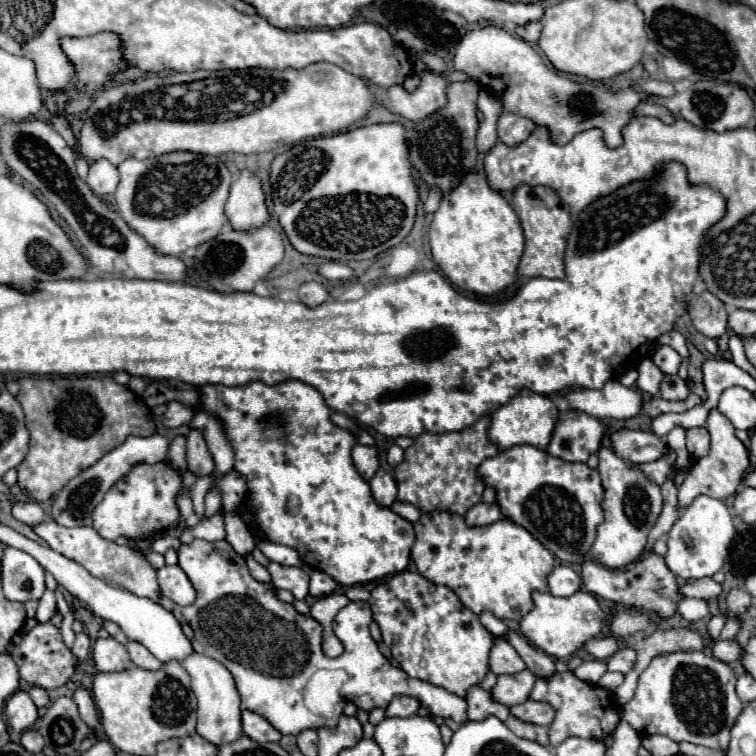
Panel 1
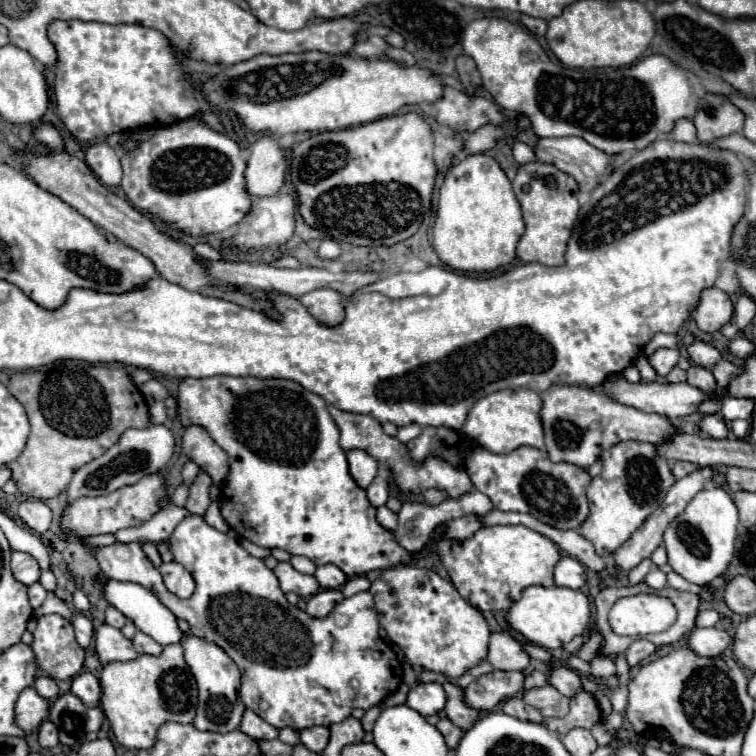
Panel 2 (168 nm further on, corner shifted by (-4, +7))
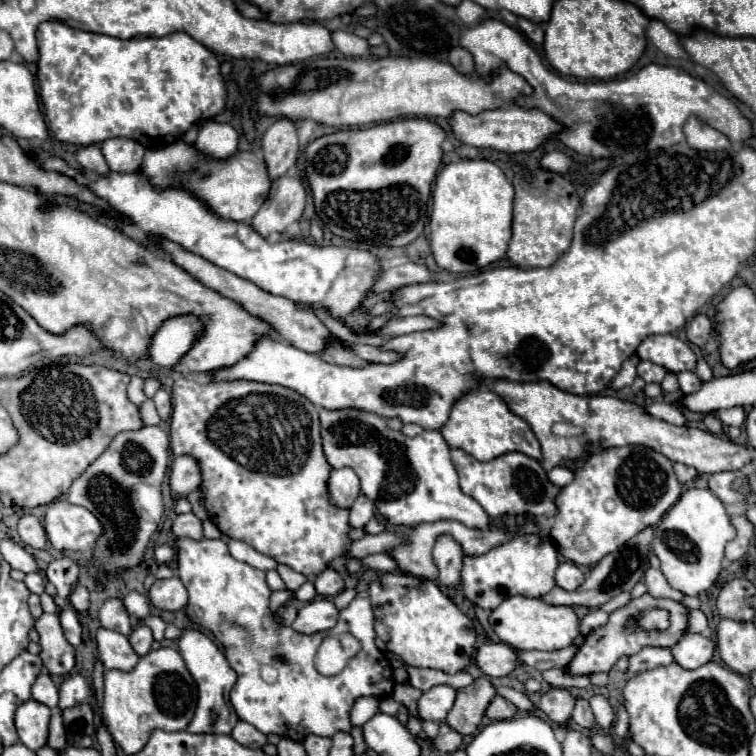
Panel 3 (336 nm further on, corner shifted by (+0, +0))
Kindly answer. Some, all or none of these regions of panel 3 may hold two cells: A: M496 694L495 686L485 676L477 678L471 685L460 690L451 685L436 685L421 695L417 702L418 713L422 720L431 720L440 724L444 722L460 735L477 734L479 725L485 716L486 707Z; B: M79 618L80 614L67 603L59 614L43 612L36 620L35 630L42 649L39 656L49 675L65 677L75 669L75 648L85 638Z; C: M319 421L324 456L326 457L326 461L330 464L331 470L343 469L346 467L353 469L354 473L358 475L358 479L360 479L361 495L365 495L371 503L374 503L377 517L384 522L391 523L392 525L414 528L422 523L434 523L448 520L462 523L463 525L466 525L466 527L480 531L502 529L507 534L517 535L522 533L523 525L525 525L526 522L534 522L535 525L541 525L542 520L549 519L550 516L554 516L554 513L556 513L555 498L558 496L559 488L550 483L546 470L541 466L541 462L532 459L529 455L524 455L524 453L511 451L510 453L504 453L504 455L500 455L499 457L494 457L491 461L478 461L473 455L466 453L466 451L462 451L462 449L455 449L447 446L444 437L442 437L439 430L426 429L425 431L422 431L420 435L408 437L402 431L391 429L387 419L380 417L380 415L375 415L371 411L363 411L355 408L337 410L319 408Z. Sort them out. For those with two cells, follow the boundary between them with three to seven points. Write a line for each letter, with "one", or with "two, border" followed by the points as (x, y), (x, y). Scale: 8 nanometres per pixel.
A: two, border (457, 690), (455, 700), (443, 721)
B: two, border (59, 614), (58, 617), (63, 636), (75, 647)
C: two, border (451, 448), (449, 452), (459, 488), (488, 514), (497, 517), (530, 513), (542, 519)

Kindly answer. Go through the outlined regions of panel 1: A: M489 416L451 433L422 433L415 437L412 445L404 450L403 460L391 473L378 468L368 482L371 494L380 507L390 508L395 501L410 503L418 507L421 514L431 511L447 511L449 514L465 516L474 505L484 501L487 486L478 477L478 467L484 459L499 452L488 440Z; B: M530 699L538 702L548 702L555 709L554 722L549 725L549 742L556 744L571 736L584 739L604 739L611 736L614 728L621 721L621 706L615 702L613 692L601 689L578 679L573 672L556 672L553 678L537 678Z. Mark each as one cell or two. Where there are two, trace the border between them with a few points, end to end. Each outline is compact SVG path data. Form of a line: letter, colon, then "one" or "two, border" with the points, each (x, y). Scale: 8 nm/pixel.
A: two, border (391, 472), (396, 484), (397, 499)
B: one

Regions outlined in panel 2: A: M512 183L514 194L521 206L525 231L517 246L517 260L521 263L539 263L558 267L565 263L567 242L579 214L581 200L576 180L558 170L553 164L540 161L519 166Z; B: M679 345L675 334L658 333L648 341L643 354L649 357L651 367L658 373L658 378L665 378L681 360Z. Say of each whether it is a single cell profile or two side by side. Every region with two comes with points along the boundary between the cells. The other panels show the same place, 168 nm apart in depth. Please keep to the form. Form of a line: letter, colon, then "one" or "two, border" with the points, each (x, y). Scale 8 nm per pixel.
A: one
B: two, border (678, 348), (660, 347), (649, 357)

